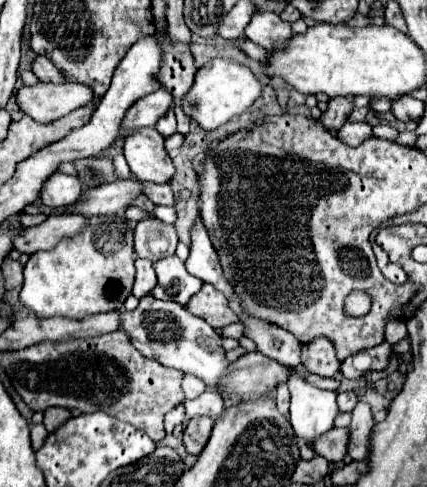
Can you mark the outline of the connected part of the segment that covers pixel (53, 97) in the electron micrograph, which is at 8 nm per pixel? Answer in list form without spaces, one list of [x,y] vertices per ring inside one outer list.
[[[79,82],[63,84],[35,84],[23,86],[17,92],[19,108],[37,122],[53,122],[61,116],[89,104],[93,100],[93,90]]]

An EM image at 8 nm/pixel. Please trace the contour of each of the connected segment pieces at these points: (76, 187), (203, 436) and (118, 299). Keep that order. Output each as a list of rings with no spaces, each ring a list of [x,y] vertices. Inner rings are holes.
[[[63,172],[51,174],[41,190],[41,202],[57,210],[75,204],[79,196],[81,196],[81,182],[75,176],[67,176]]]
[[[199,416],[189,420],[183,432],[183,444],[189,454],[201,454],[201,450],[209,442],[213,424],[215,424],[215,418],[209,418],[209,416]]]
[[[91,216],[87,230],[71,240],[61,240],[49,252],[35,252],[25,264],[25,282],[21,288],[21,304],[35,312],[37,318],[63,316],[71,320],[83,320],[93,314],[121,310],[123,302],[131,294],[135,280],[133,266],[133,228],[131,224],[119,216]]]

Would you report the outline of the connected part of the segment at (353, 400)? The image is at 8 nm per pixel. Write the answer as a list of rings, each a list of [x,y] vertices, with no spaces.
[[[353,390],[339,392],[337,394],[337,404],[339,404],[341,412],[351,412],[355,408],[355,404],[357,404],[357,394]]]

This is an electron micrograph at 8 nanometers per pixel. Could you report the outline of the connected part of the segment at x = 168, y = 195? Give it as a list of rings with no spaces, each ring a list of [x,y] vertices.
[[[147,182],[145,186],[145,196],[161,206],[173,206],[175,204],[175,196],[169,184],[155,184],[155,182]]]

